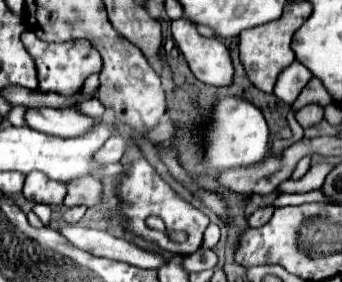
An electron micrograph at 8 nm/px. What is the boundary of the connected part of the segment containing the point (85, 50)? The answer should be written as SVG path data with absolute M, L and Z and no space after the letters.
M25 31L21 35L21 41L35 59L37 77L39 77L39 91L45 91L45 93L59 93L59 95L71 97L83 87L83 81L89 75L101 71L101 67L103 67L101 55L89 45L89 41L43 43L41 39L37 39L37 35L33 31Z

